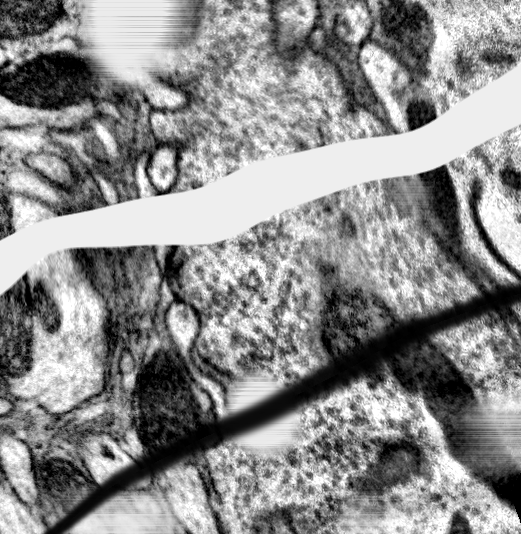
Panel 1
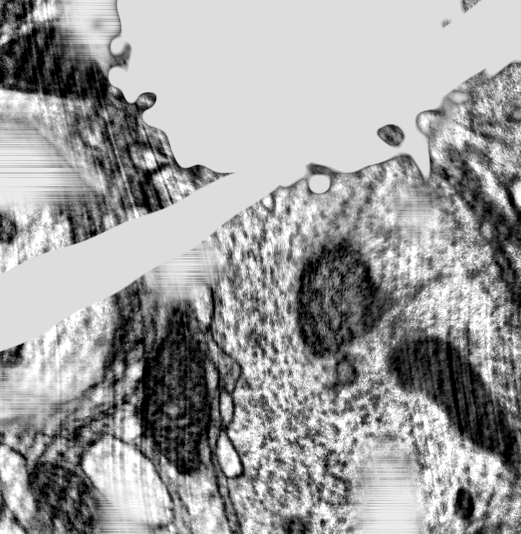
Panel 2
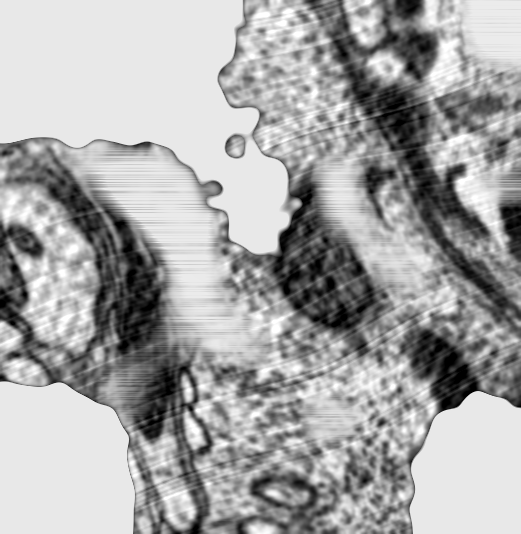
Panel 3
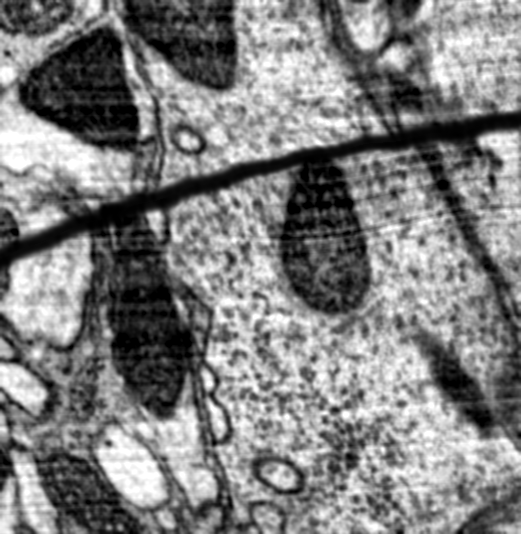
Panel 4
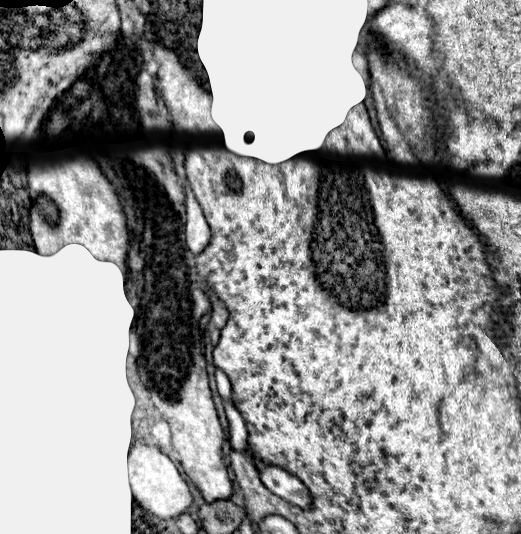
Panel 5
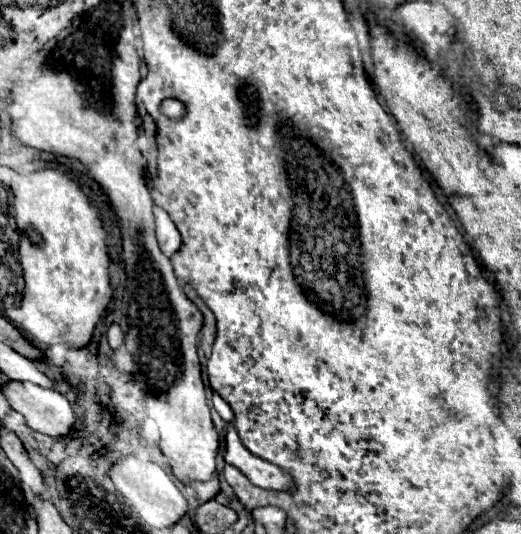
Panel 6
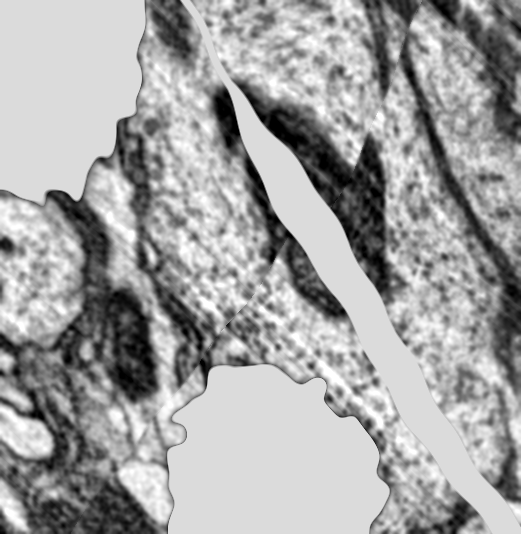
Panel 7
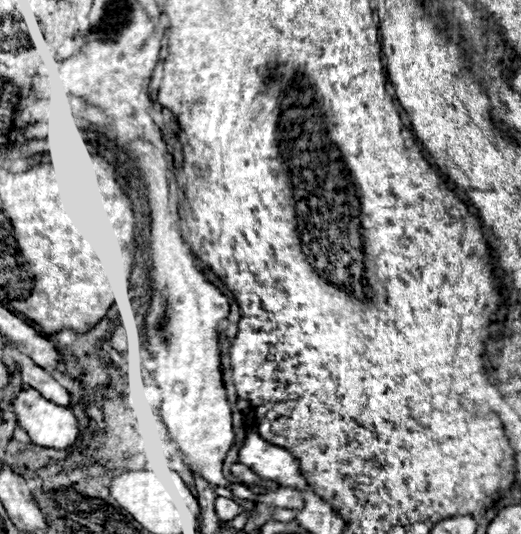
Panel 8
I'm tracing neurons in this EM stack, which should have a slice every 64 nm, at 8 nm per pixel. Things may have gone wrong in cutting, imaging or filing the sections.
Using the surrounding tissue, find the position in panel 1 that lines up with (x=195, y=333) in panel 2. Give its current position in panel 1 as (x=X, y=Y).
(x=179, y=347)

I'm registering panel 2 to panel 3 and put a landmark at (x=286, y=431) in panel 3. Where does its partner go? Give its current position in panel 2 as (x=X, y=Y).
(x=295, y=462)

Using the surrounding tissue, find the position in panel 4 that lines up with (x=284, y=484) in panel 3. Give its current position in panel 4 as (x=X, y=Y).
(x=279, y=469)

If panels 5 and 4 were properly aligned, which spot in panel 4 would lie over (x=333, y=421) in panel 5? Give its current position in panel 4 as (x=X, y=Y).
(x=313, y=405)

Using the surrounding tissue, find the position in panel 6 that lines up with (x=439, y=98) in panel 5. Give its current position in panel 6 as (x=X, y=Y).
(x=455, y=92)

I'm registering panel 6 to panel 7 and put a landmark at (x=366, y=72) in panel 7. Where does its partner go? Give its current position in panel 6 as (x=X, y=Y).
(x=345, y=64)

